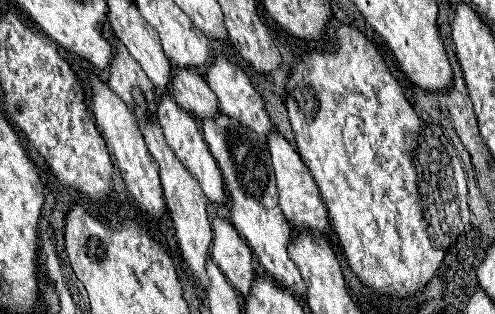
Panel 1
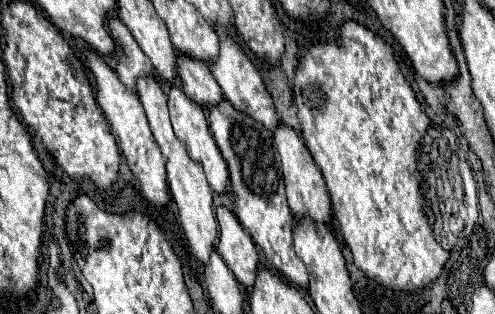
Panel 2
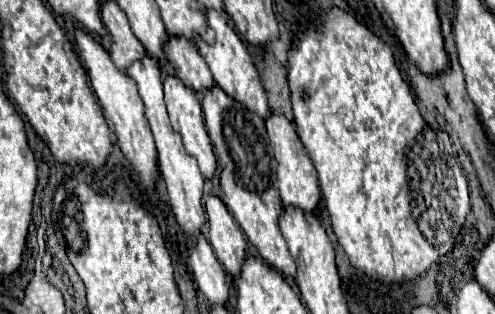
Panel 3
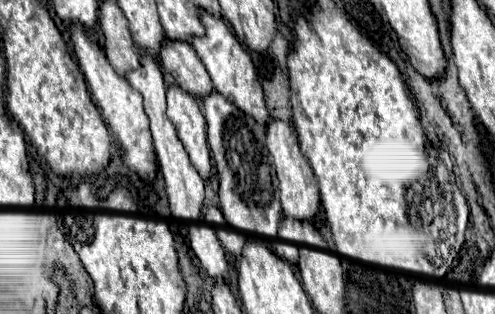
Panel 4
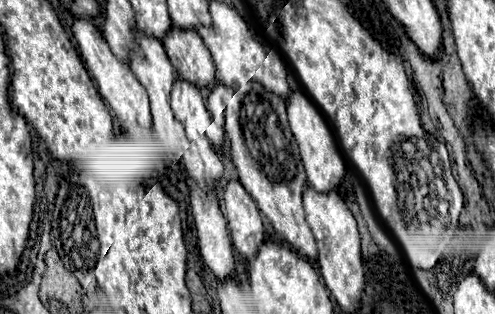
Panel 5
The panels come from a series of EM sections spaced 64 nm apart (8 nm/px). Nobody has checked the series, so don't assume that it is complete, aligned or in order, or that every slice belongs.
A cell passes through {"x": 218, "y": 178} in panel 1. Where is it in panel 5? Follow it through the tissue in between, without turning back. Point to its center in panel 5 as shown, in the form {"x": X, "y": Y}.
{"x": 188, "y": 104}

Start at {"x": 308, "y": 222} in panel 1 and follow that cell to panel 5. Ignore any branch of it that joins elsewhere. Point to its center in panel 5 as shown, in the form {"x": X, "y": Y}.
{"x": 325, "y": 165}

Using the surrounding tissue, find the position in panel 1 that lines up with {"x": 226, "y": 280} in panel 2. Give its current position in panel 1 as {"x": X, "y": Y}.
{"x": 223, "y": 286}

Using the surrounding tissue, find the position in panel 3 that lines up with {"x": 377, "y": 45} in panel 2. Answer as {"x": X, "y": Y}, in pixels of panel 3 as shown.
{"x": 371, "y": 39}

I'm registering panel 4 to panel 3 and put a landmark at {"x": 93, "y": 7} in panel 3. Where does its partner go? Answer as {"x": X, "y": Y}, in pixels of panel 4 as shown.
{"x": 92, "y": 14}

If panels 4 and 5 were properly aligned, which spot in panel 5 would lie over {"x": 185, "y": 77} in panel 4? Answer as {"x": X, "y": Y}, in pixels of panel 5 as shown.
{"x": 190, "y": 71}

